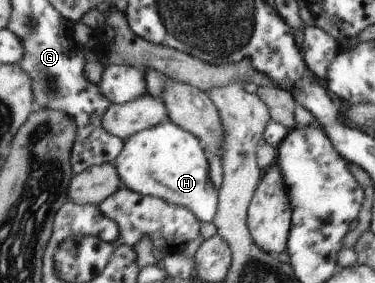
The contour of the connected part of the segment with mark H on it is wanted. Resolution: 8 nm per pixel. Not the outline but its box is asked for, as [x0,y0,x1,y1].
[114,122,217,223]

